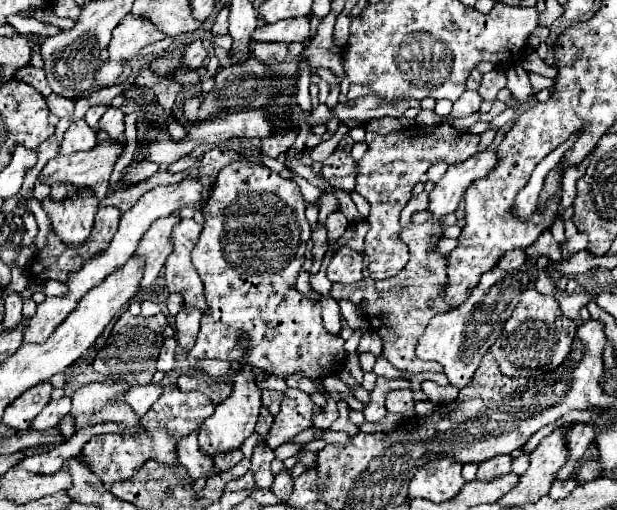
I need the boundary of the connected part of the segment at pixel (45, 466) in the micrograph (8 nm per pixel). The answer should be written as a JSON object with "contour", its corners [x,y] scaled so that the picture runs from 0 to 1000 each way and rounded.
{"contour":[[[173,827],[173,831],[154,831],[154,835],[138,835],[138,839],[128,839],[128,847],[122,855],[115,855],[109,863],[109,871],[96,871],[89,875],[86,882],[73,886],[73,890],[60,890],[60,894],[44,894],[37,898],[28,914],[34,918],[44,918],[47,925],[86,925],[86,922],[96,922],[105,902],[112,898],[125,898],[131,894],[128,886],[135,886],[135,875],[160,855],[160,851],[177,851],[177,847],[186,847],[186,843],[199,843],[203,851],[219,851],[222,843],[219,839],[199,839],[186,827]]]}

